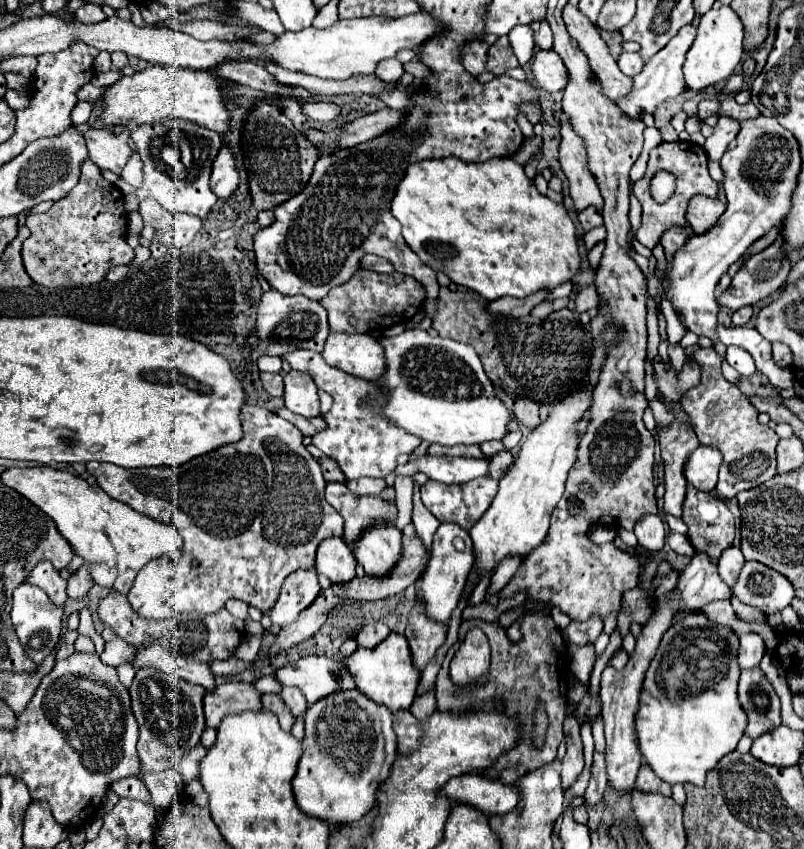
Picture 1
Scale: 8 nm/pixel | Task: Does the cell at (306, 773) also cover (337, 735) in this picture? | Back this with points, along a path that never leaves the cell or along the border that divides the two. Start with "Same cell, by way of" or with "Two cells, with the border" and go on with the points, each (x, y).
Same cell, by way of (303, 766), (310, 763)

